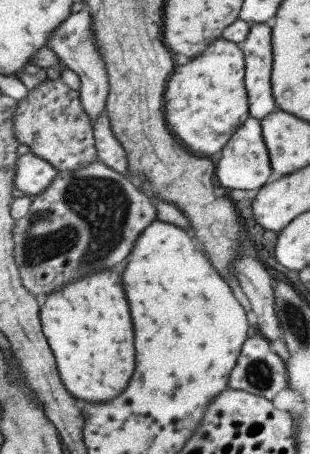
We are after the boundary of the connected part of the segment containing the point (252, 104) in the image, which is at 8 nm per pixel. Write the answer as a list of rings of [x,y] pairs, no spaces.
[[[253,24],[241,46],[245,56],[245,90],[249,102],[249,116],[261,120],[273,112],[275,101],[269,92],[271,70],[271,46],[269,28],[265,24]]]

